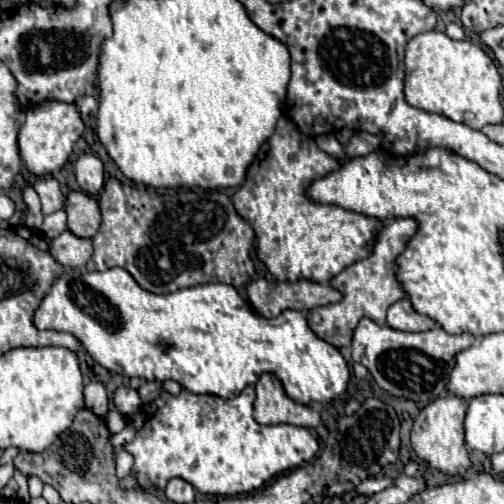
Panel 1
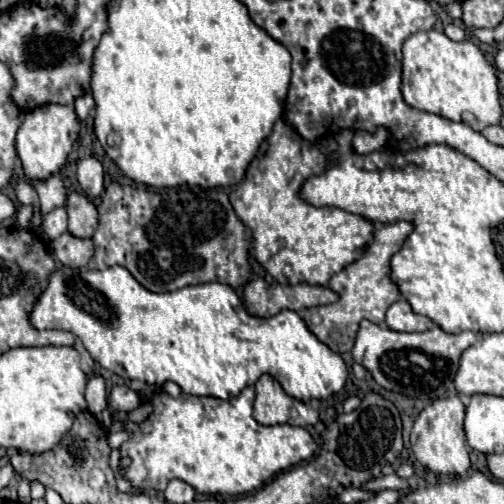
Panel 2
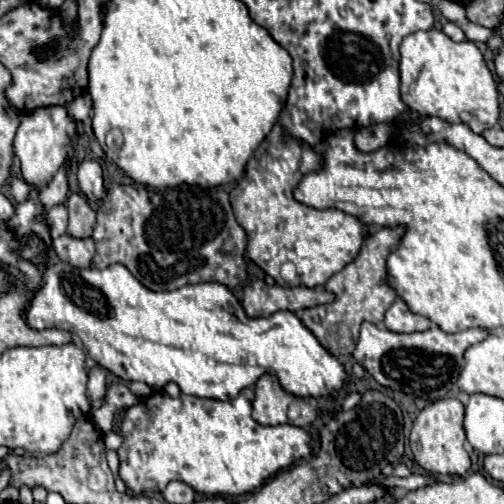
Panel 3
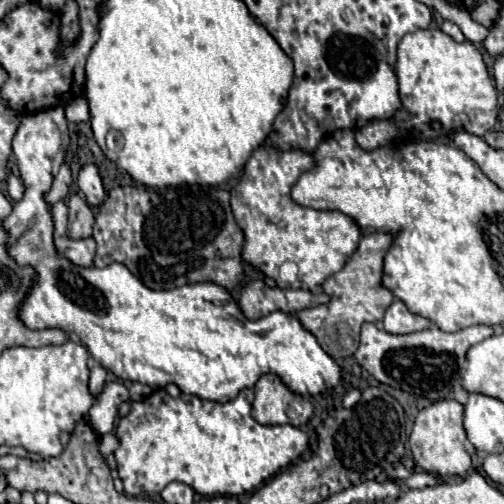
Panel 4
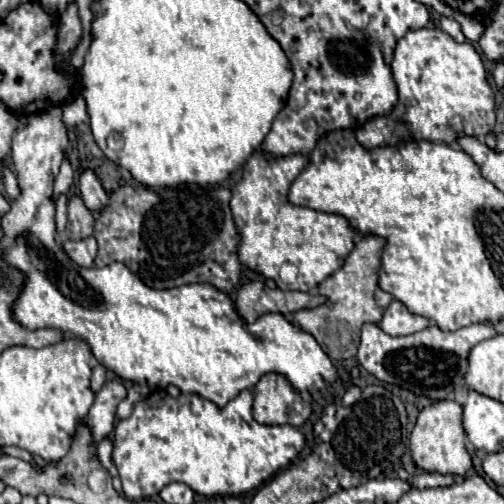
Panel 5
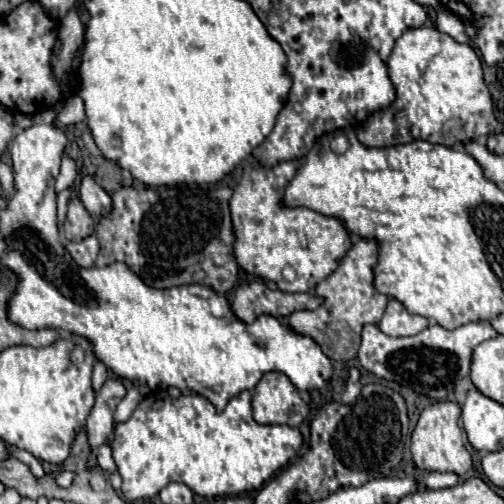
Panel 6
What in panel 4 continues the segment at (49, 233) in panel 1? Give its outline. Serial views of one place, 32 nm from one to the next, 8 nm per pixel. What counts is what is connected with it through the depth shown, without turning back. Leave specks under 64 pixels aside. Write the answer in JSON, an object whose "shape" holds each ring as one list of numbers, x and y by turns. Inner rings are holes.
{"shape":[[58,202,52,206,52,222,54,222,54,238,66,234,68,224,68,208,64,202]]}

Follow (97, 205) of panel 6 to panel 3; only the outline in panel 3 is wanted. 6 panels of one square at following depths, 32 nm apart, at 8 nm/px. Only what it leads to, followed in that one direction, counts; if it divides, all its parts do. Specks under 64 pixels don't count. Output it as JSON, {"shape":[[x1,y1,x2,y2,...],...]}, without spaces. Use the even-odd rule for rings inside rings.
{"shape":[[84,160,78,166,78,184,80,190,88,200,98,202,104,196,104,186,102,186,102,166,96,160]]}

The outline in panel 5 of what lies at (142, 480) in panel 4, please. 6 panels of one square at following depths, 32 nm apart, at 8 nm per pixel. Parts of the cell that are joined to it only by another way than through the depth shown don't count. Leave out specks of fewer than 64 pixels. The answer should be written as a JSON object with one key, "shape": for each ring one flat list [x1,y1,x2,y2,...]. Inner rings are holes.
{"shape":[[166,390,152,392,146,400,134,404,130,418,118,422,114,430,114,464,118,468,124,496,142,500,156,496,170,482,184,482,200,496,240,496,258,490,280,468,288,466,306,446,306,436,294,426,262,426,252,418,252,392,242,390,224,408,218,408,196,394,172,398]]}

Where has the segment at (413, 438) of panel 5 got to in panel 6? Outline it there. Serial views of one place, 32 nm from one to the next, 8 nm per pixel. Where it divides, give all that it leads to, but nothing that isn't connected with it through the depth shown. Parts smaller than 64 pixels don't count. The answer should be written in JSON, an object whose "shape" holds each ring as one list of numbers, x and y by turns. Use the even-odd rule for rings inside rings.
{"shape":[[448,400,434,402,420,412,418,424,412,432,412,444,410,444,412,460,420,470,454,472,454,474,462,476,472,468,472,458,464,446,464,438,462,438,458,420,460,420,460,406,456,402,448,402]]}

